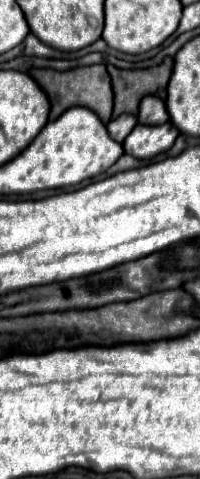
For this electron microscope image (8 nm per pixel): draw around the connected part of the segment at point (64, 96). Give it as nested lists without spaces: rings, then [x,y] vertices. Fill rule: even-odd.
[[[105,64],[79,66],[79,68],[73,68],[73,70],[67,70],[67,72],[57,72],[57,70],[51,70],[51,68],[33,68],[29,74],[39,82],[39,86],[43,90],[47,90],[47,94],[51,98],[49,120],[57,120],[71,106],[87,106],[93,112],[97,112],[97,116],[105,124],[109,124],[111,112],[113,112],[113,90],[111,90],[111,78],[109,78]]]

